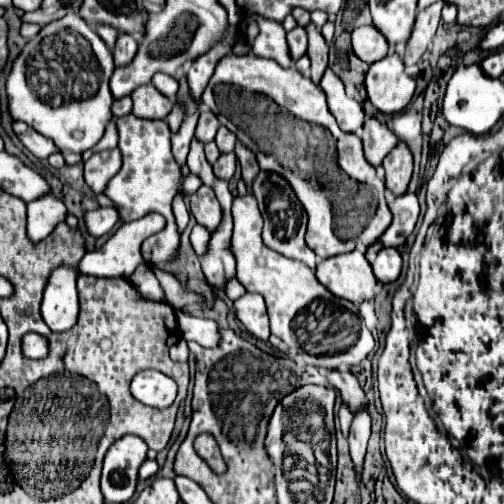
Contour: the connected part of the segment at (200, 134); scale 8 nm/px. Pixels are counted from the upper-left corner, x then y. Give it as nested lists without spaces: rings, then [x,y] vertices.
[[[202,110],[200,118],[198,118],[198,126],[196,126],[196,138],[200,138],[202,144],[208,144],[210,140],[214,140],[218,130],[218,120],[210,110]]]

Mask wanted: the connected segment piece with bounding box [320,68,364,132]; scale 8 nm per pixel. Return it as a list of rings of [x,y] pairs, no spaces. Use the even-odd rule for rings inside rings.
[[[326,68],[320,80],[320,88],[326,92],[328,108],[334,114],[338,126],[344,132],[360,132],[364,124],[364,110],[354,98],[346,94],[342,80],[332,72],[332,68]]]

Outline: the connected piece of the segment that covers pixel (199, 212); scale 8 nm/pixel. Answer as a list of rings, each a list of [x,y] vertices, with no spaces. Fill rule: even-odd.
[[[200,186],[192,194],[190,212],[194,214],[196,222],[206,226],[210,232],[220,224],[220,218],[222,218],[222,210],[220,210],[220,204],[214,196],[214,190],[208,186]]]

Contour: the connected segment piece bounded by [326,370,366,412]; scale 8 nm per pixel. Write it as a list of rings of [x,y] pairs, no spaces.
[[[326,370],[326,378],[328,378],[328,382],[332,384],[332,388],[336,388],[336,390],[340,392],[342,400],[350,406],[352,412],[356,412],[360,406],[366,404],[364,390],[362,390],[358,378],[356,378],[350,370],[344,370],[344,372]]]

